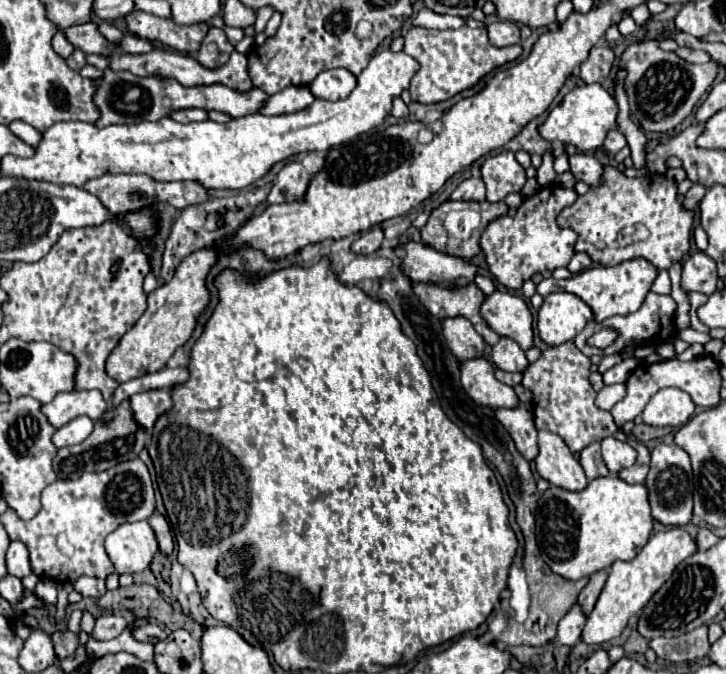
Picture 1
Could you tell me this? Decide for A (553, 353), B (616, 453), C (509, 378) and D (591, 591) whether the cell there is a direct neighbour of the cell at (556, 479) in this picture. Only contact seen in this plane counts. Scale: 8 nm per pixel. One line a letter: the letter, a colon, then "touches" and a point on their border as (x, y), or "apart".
A: touches (560, 437)
B: apart
C: apart
D: apart

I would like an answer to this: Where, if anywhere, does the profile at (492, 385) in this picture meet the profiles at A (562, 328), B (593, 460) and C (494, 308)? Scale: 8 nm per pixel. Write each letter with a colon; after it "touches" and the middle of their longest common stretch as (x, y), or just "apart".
A: apart
B: apart
C: apart

